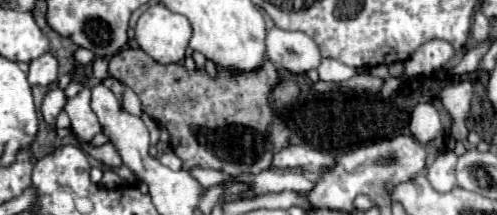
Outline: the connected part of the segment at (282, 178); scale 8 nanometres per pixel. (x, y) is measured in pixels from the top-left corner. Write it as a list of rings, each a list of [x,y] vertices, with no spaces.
[[[261,171],[255,175],[253,179],[253,195],[265,195],[265,193],[279,193],[285,189],[291,191],[309,191],[309,187],[313,187],[313,179],[309,175],[301,175],[301,173],[293,173],[293,171]]]

